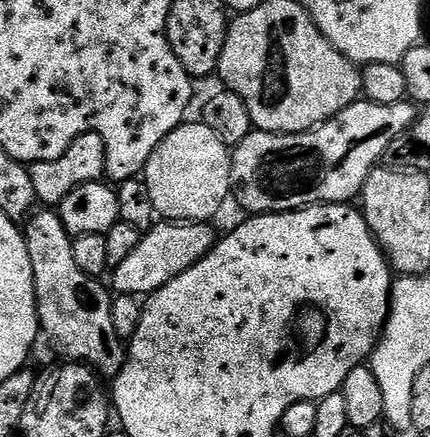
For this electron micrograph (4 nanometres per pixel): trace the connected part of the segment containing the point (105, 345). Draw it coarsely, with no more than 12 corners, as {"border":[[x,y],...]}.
{"border":[[55,210],[22,230],[43,338],[100,377],[124,367],[113,296]]}

